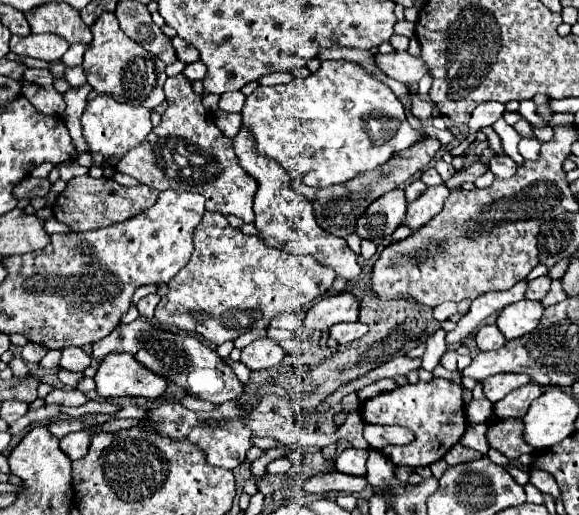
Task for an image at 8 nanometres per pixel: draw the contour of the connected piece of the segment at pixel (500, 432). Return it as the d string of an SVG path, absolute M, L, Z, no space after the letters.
M497 419L495 427L489 427L487 441L493 449L501 451L507 459L517 459L523 453L533 453L533 449L523 441L523 423L517 419Z

